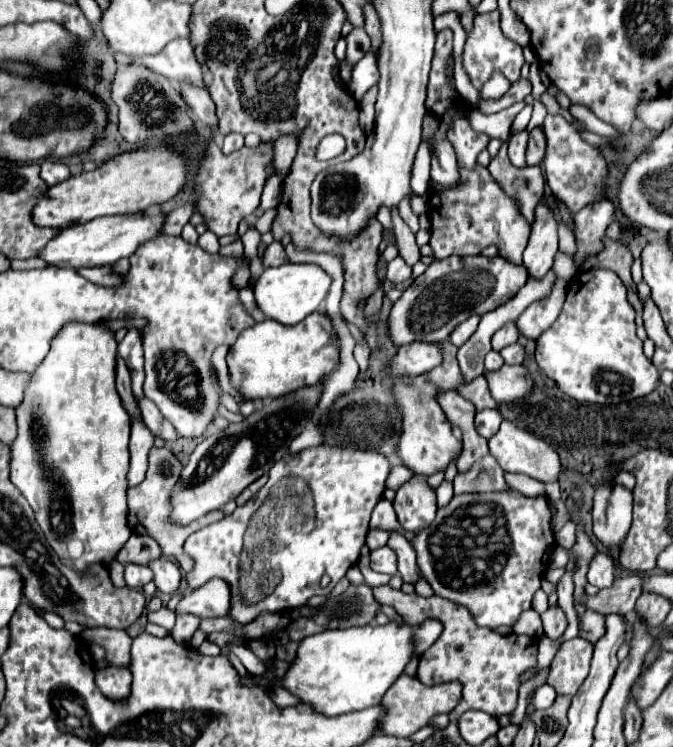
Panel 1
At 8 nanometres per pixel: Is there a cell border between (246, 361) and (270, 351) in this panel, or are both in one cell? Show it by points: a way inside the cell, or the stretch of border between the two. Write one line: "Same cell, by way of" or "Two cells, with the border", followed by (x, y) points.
Same cell, by way of (252, 366)

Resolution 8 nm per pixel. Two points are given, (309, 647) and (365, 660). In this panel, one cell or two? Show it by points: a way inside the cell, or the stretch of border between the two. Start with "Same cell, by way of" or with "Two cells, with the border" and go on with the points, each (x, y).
Same cell, by way of (323, 654), (361, 664)

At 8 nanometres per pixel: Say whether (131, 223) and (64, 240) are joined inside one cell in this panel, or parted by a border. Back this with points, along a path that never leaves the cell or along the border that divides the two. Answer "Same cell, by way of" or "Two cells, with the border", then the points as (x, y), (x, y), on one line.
Same cell, by way of (101, 240)

